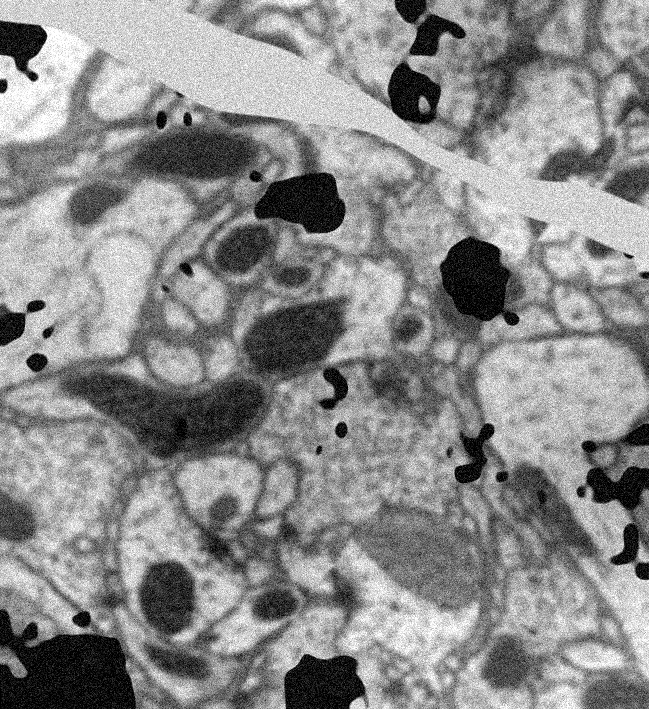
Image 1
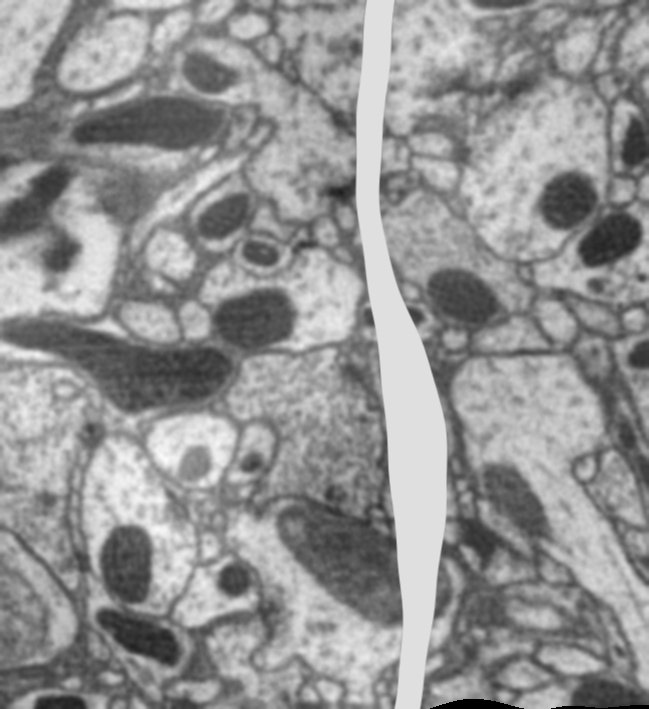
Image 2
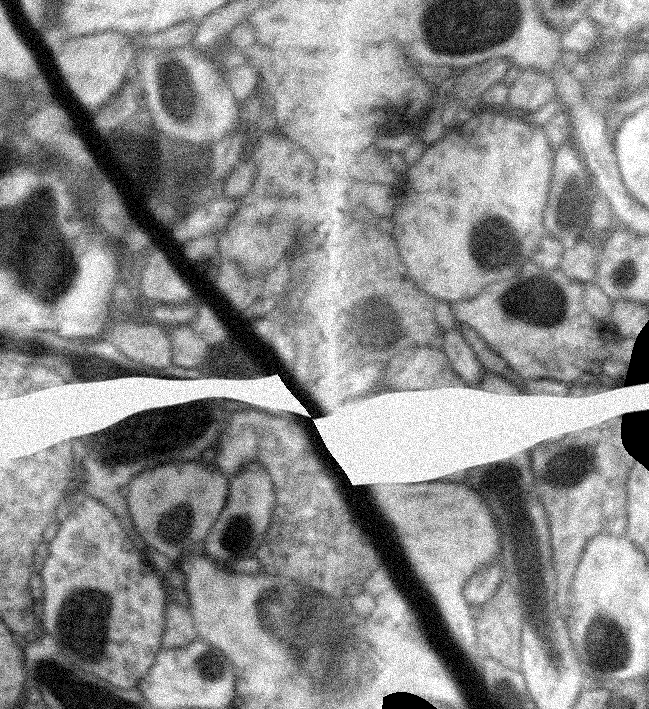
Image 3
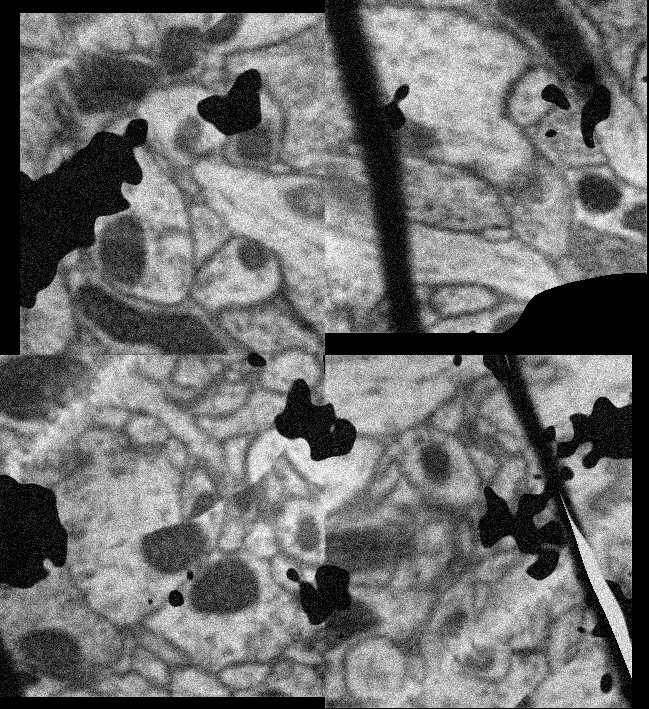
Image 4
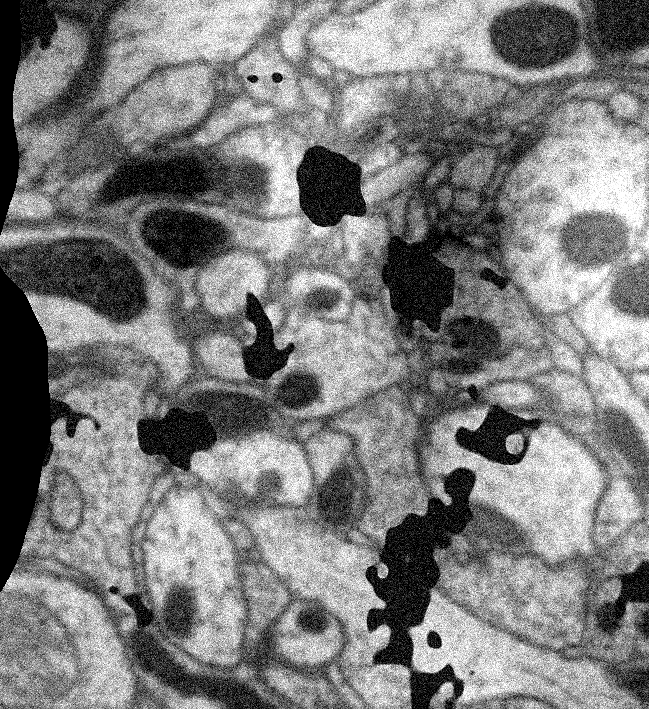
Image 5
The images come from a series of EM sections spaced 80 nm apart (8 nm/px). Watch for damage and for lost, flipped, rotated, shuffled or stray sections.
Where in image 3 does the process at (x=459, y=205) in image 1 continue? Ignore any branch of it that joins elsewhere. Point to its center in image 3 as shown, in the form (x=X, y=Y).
(x=379, y=197)

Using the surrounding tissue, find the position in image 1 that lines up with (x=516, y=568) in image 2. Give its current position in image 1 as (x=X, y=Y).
(x=535, y=559)

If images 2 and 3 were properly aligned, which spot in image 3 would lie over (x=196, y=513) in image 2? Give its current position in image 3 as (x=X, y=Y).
(x=168, y=584)

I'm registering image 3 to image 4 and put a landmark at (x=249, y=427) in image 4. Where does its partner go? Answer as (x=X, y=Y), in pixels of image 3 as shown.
(x=632, y=103)

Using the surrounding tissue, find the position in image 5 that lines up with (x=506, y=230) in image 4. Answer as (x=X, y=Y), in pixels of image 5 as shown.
(x=575, y=648)

